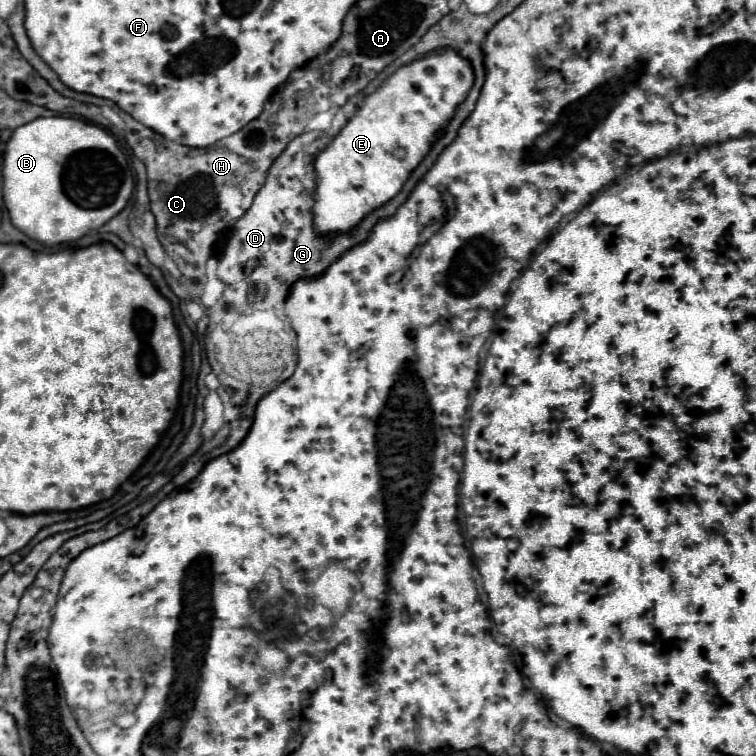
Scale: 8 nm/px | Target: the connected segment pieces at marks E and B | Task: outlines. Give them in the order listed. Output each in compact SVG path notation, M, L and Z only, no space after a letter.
M447 48L447 50L437 50L431 56L425 56L421 60L415 60L413 64L399 68L373 94L369 94L365 102L357 108L355 116L347 122L347 126L315 160L315 172L317 172L315 206L313 206L315 230L319 234L347 232L365 214L391 200L401 190L411 170L429 152L431 144L435 142L435 134L451 120L455 106L465 100L471 86L473 86L473 70L469 62L461 58L455 50Z
M37 118L19 126L3 152L3 202L15 228L43 246L57 246L83 238L99 230L105 222L117 216L129 202L133 192L131 168L111 134L101 126L79 118Z

